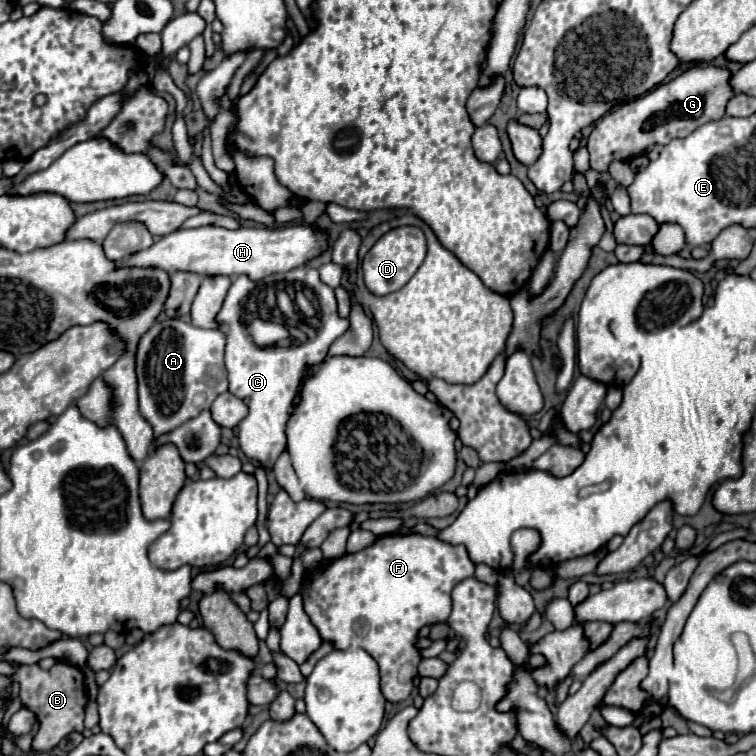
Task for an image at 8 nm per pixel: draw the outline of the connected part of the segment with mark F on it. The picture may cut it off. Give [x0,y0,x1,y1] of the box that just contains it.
[301,534,475,702]

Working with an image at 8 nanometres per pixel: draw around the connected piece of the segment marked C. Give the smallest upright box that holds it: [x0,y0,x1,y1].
[215,266,349,468]

